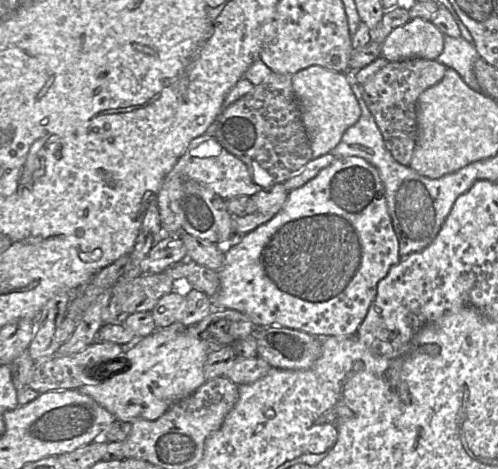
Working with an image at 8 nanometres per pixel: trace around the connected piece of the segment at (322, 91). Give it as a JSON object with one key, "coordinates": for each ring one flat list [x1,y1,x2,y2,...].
{"coordinates":[[312,65,299,70,291,77,293,91,309,138,313,159,329,154,340,142,343,133,354,125,361,115,360,107,346,75]]}

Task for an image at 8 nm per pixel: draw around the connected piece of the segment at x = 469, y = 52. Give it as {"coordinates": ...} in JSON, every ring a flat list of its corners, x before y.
{"coordinates":[[444,35,443,51,435,61,454,69,472,90,481,92,473,72,473,64,478,57,474,41,469,43,462,36,454,38]]}

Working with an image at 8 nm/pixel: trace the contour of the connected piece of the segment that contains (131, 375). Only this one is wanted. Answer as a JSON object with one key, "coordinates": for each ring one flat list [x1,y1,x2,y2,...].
{"coordinates":[[174,323,173,325,165,327,165,328,157,328,150,335,141,338,135,345,127,346,127,348,125,348,125,350,120,354,120,358,123,359,122,362,127,363,127,366,123,366,124,368,122,371,109,375,100,384,83,385,79,387,78,390,81,393,86,394,90,396,91,398,93,398,98,404,100,404,102,407,108,410,111,414,113,414,116,420,129,421,131,423,135,421,136,419,156,420,160,416,162,416,172,405,174,405,181,399,193,393,198,387,200,387,203,383,207,381,204,374,204,366,211,349,212,349,211,346,207,342,200,339,194,333,194,327,184,326,180,323]]}

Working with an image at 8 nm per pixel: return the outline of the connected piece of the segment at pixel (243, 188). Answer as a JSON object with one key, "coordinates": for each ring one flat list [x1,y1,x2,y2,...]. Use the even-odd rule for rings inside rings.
{"coordinates":[[206,136,205,139,198,144,190,143,182,157,165,177,155,198,162,228,173,234,178,234,182,230,170,208,170,189,180,187,185,181,196,181,211,189,224,200,237,196,253,196,260,190,260,187,253,182,247,166,241,160,225,150,215,136]]}

